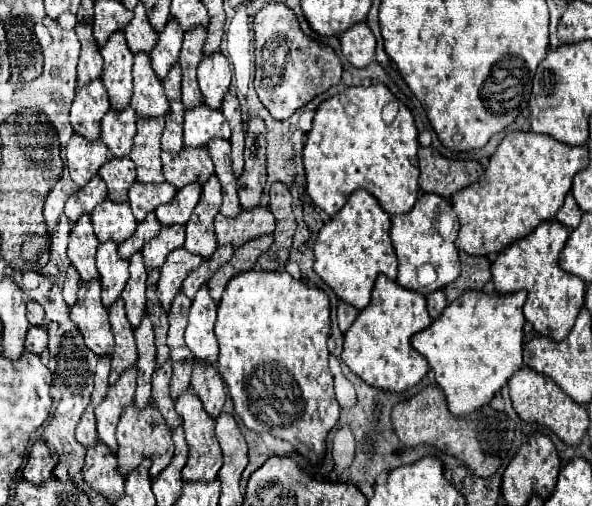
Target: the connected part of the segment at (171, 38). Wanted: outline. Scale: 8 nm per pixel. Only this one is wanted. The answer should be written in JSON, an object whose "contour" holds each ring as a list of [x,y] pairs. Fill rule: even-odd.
{"contour":[[[169,20],[165,30],[159,34],[159,42],[151,52],[151,62],[153,62],[153,70],[155,74],[161,78],[161,82],[165,80],[169,68],[173,64],[179,62],[179,50],[181,50],[181,42],[183,42],[183,30],[179,28],[177,20]]]}

